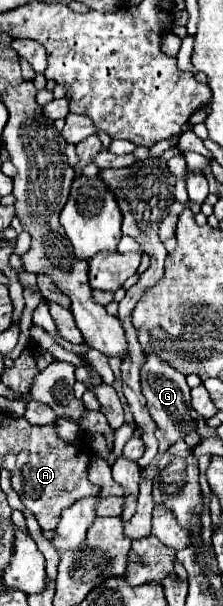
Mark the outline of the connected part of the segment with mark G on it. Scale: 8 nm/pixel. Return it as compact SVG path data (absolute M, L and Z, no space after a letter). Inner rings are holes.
M147 356L145 364L141 366L141 388L147 398L147 408L151 412L151 418L155 420L157 428L163 432L163 438L167 438L169 444L185 440L193 450L201 442L199 432L195 432L195 420L199 420L199 414L191 406L191 396L185 376L173 370L171 366L163 364L157 356Z

